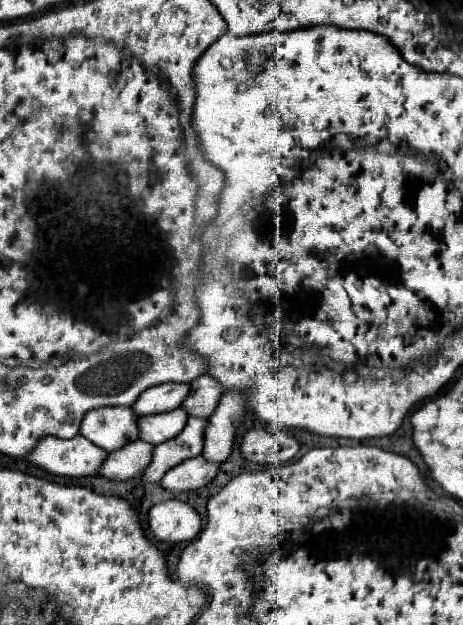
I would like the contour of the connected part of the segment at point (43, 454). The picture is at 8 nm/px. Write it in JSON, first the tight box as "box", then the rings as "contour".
{"box":[25,434,107,478],"contour":[[[77,434],[71,440],[43,436],[25,458],[49,474],[81,478],[93,476],[105,456],[107,452],[103,452],[103,448]]]}

